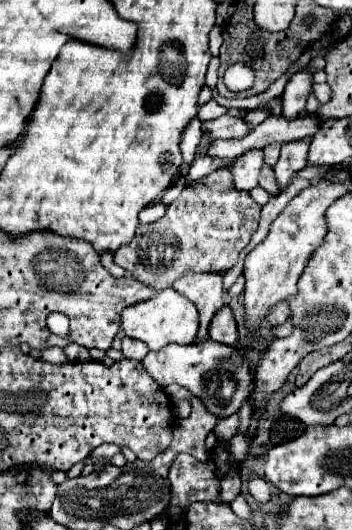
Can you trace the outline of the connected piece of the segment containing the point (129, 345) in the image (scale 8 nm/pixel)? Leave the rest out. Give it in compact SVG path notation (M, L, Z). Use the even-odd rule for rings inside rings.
M124 336L122 338L122 354L124 354L124 358L130 358L130 360L142 360L148 354L148 346L140 340Z

